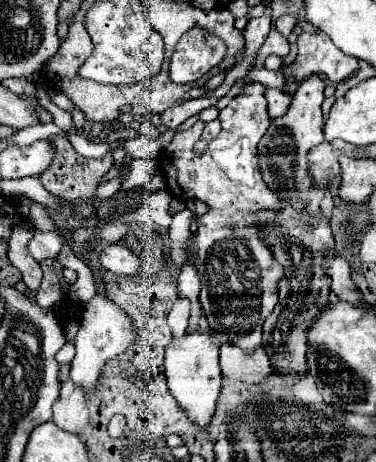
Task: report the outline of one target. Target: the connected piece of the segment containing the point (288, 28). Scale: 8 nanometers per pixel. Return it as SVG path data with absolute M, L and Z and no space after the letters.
M282 14L282 16L278 16L278 18L276 18L276 22L274 22L274 24L276 24L276 28L278 28L278 32L280 32L280 34L288 36L288 34L292 32L292 28L294 28L300 20L302 20L302 18L300 18L298 14Z

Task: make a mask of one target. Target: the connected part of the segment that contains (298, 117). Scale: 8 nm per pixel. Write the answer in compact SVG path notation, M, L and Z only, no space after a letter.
M314 74L306 80L302 80L294 98L292 98L288 112L282 118L272 120L268 132L264 134L264 138L258 144L260 172L264 176L264 182L268 184L268 188L272 188L278 194L278 198L282 202L288 202L288 204L304 202L308 190L314 188L312 176L308 172L310 162L306 156L308 156L310 148L324 142L324 134L322 134L324 94L322 92L324 92L324 80L320 76Z

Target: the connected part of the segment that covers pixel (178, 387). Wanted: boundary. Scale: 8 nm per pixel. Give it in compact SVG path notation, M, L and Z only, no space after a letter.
M202 330L188 332L180 338L172 338L172 342L166 348L166 358L164 358L164 368L166 368L166 380L168 380L168 390L180 404L180 408L186 412L186 416L206 430L210 418L214 416L216 410L216 400L220 392L220 364L218 364L218 346L212 342L212 334L204 334Z

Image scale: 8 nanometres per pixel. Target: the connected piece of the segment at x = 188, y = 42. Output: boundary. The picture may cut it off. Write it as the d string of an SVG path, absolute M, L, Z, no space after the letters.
M202 28L188 30L170 58L170 78L178 84L194 84L226 58L224 42Z

